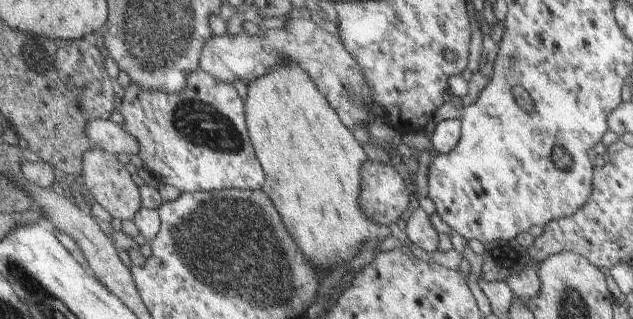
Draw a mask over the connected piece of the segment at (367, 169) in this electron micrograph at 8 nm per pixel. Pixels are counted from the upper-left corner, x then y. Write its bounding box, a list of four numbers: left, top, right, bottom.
[360,160,413,225]

